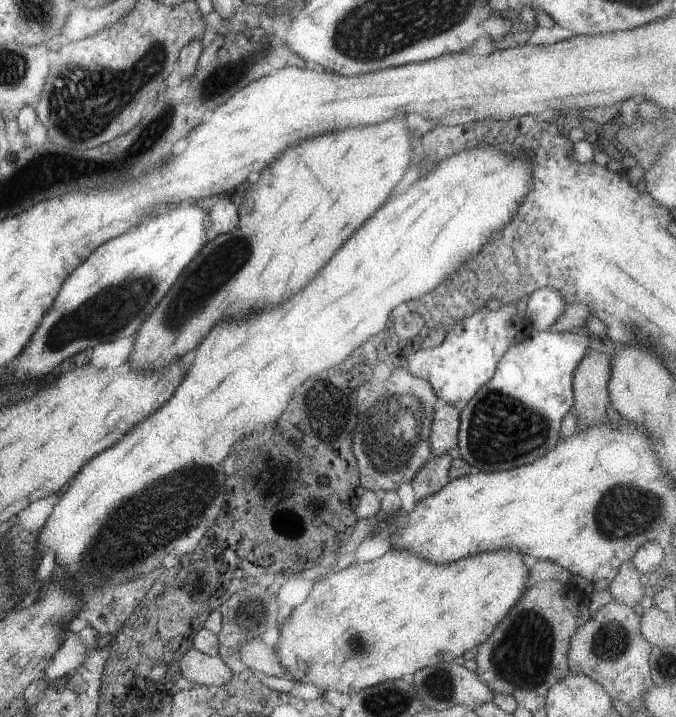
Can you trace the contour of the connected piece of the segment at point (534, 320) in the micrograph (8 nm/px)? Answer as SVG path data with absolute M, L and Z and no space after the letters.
M549 287L534 290L528 297L524 317L532 326L532 332L545 331L563 312L567 300Z

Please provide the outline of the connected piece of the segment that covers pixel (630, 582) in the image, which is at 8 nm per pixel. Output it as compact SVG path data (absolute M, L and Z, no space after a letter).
M631 562L619 565L617 574L608 585L608 590L613 601L619 601L625 606L633 607L639 604L643 596L643 586L639 581L639 572L631 566Z

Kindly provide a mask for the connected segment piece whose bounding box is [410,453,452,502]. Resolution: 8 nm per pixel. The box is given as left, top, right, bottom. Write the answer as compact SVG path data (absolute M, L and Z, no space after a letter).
M443 453L431 456L423 463L410 482L415 502L433 494L450 481L448 470L451 460L448 453Z

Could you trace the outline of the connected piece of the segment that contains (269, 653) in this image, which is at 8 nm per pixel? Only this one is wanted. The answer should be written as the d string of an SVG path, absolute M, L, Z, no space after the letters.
M259 637L243 641L239 645L238 655L253 673L257 671L267 676L286 677L285 669L278 663L275 648L263 643Z

